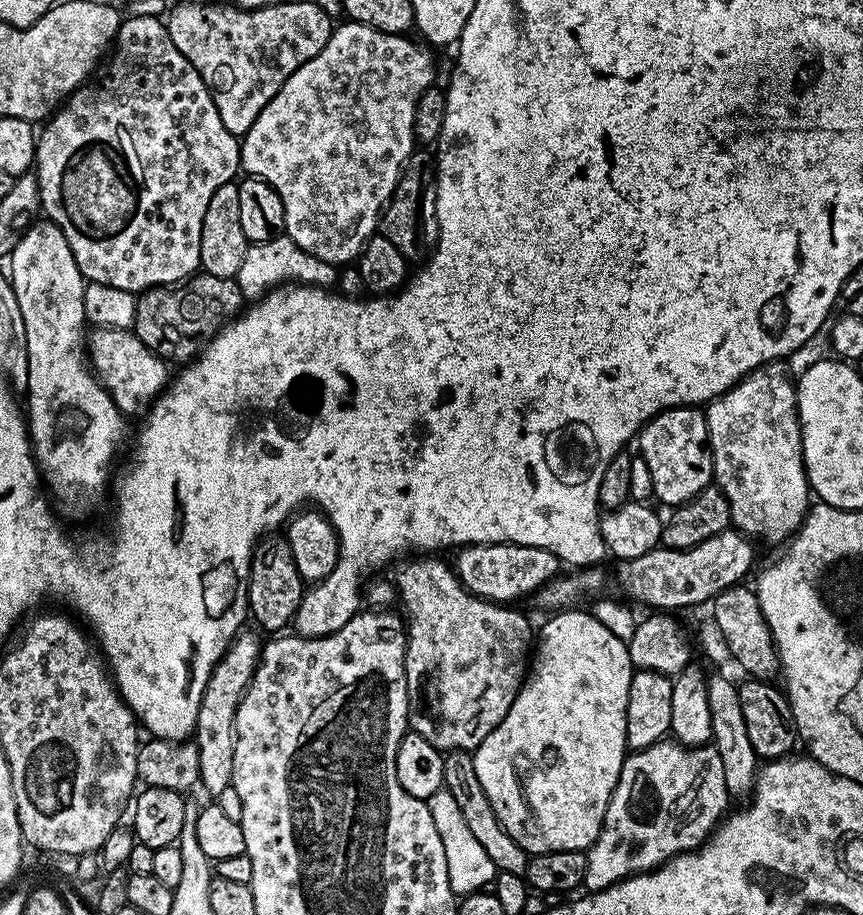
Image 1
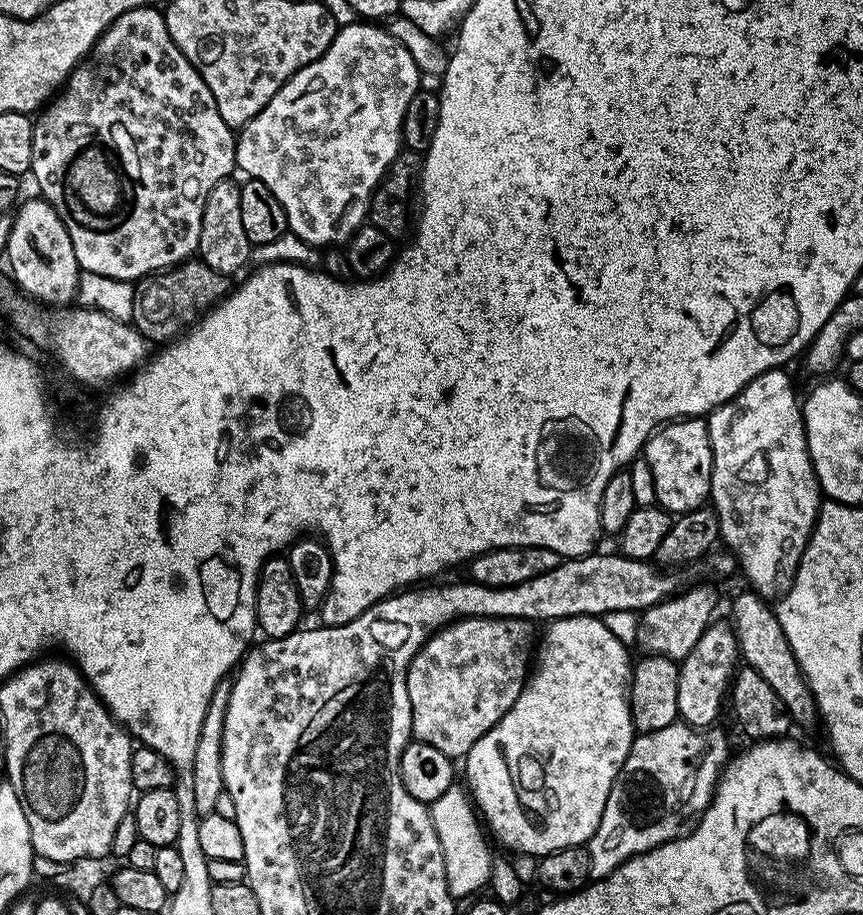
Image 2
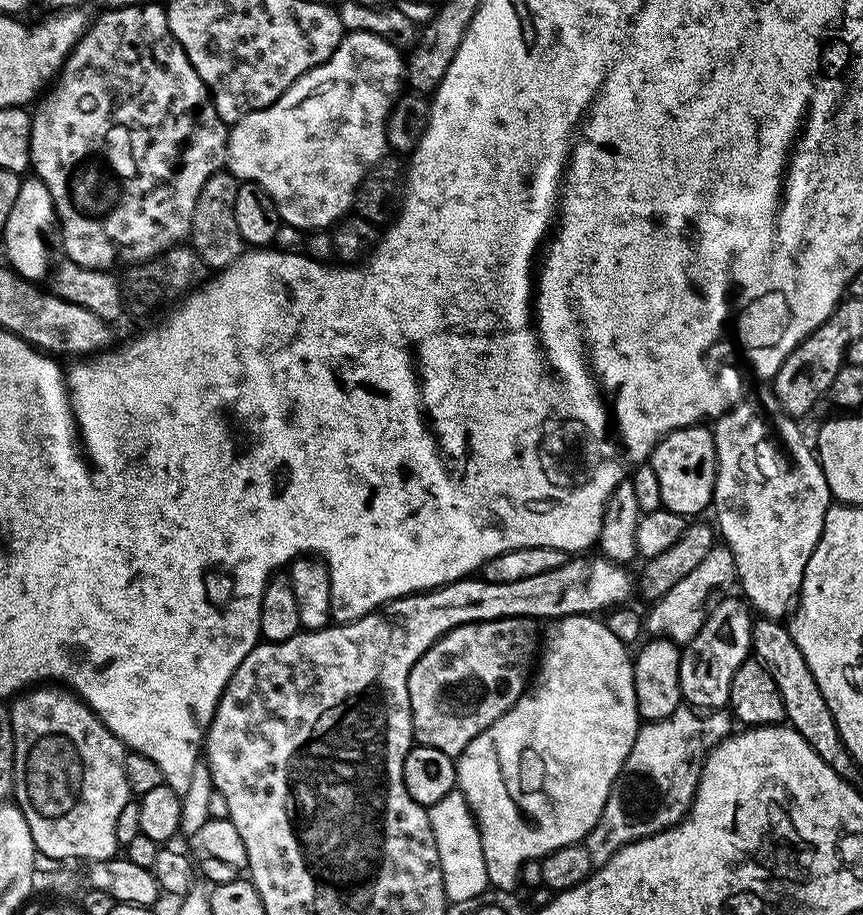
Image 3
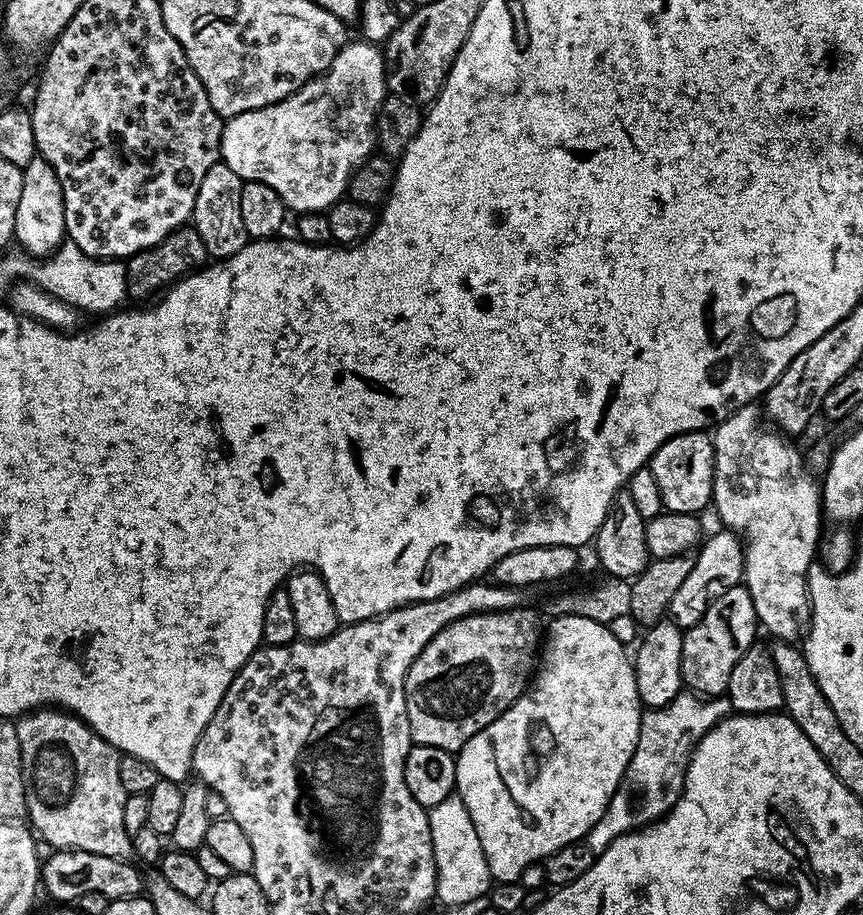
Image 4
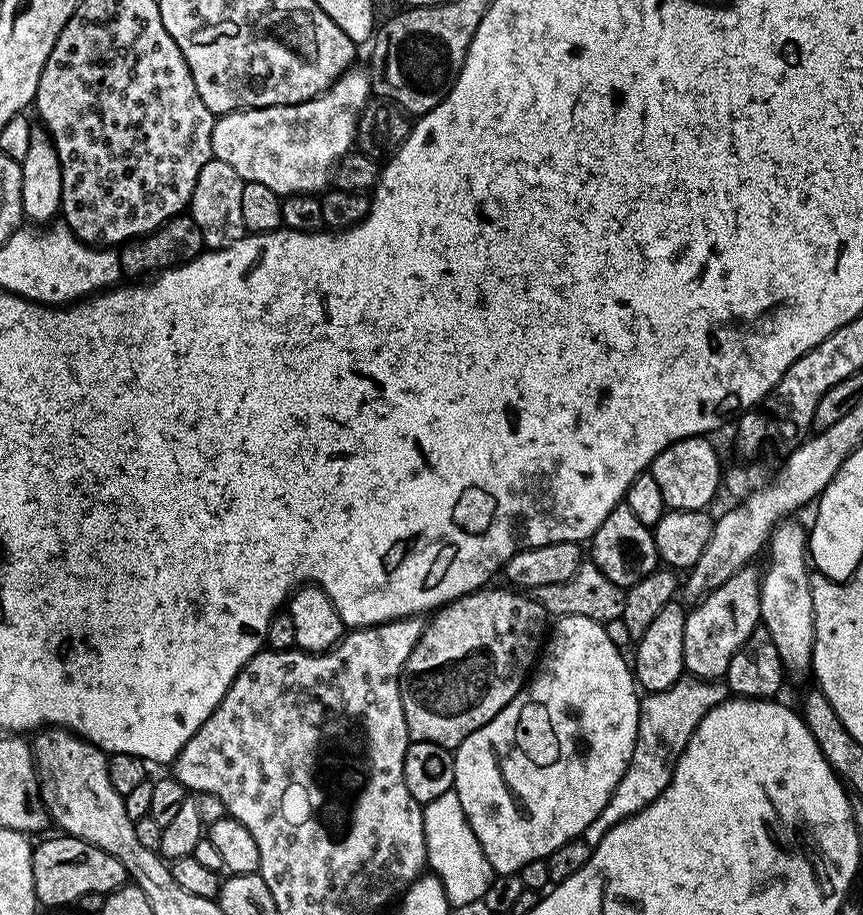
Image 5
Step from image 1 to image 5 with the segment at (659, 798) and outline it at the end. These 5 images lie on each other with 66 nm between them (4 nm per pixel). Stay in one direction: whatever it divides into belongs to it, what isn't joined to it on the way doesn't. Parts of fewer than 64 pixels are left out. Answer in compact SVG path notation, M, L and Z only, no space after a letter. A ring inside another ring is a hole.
M681 678L674 686L661 692L649 692L640 701L640 717L638 718L638 734L634 742L632 757L628 768L622 774L618 786L612 791L608 805L590 822L584 831L583 839L591 845L602 842L605 834L619 820L641 812L650 802L654 802L664 793L666 786L671 784L676 763L686 750L694 730L702 722L702 718L713 708L729 699L727 683L701 680L699 678Z

